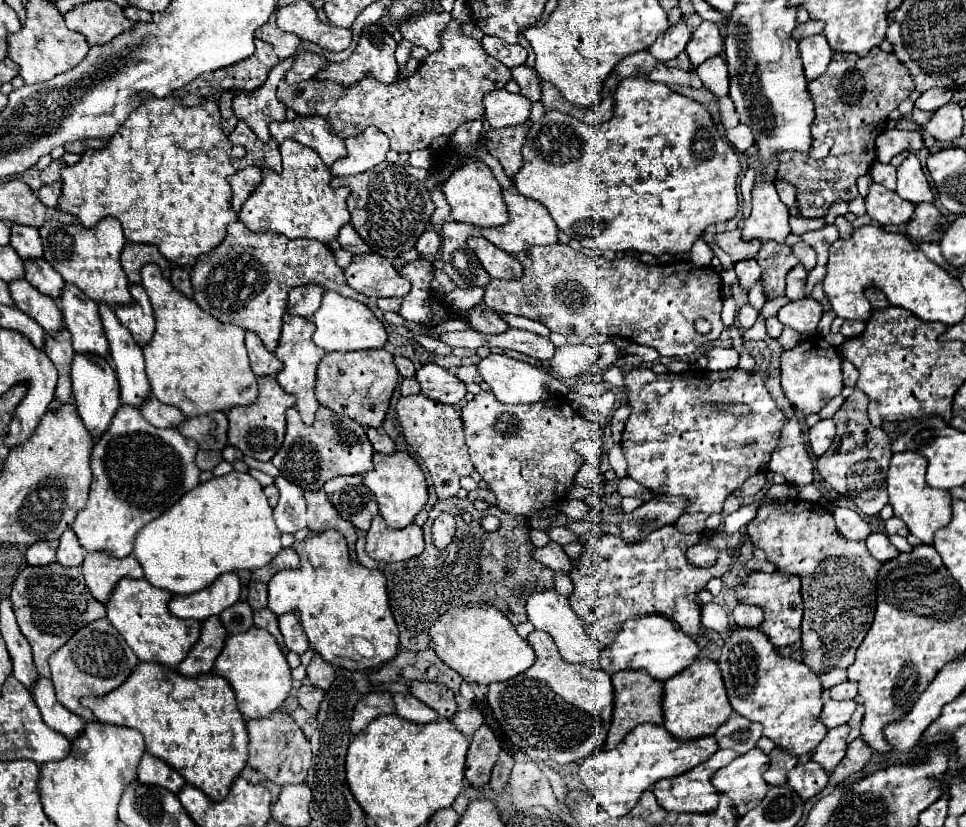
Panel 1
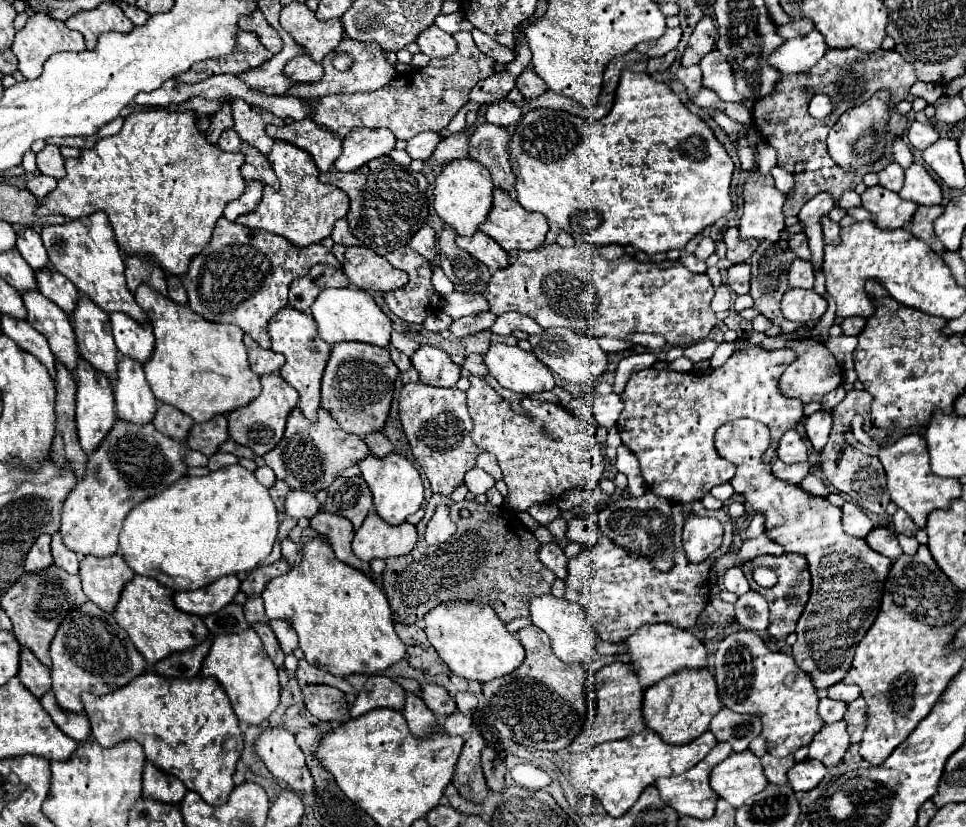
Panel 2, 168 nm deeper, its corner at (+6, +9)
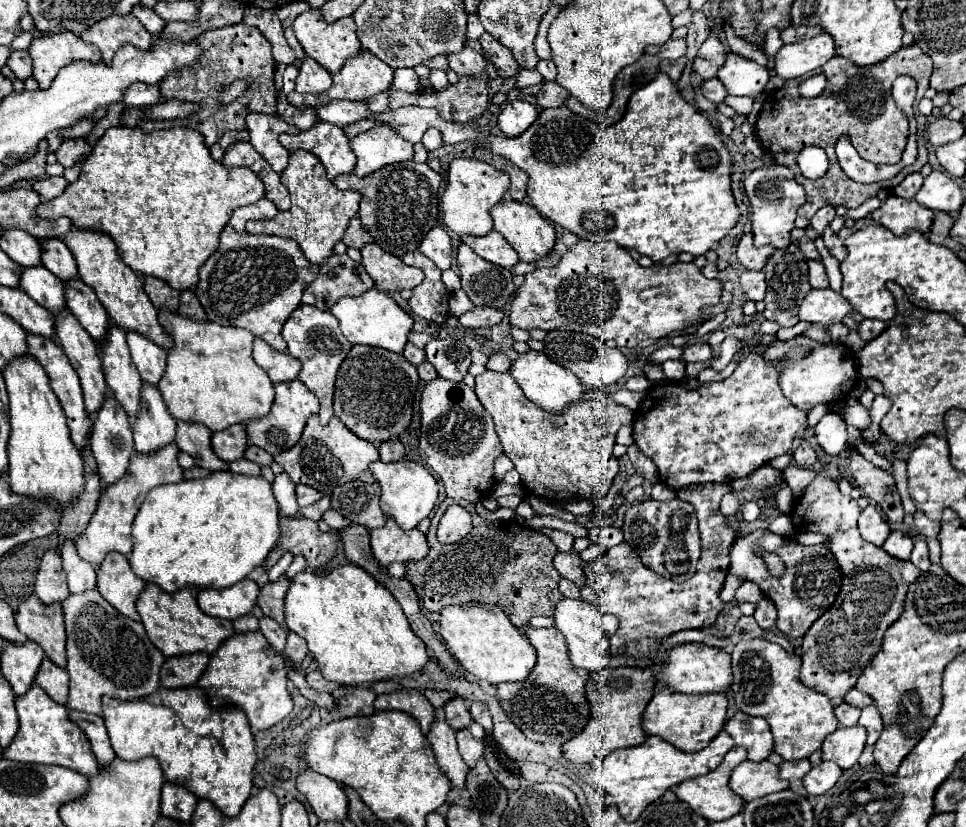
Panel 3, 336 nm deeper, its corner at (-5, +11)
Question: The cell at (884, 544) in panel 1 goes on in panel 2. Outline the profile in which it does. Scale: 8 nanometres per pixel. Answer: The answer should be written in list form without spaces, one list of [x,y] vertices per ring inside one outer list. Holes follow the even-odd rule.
[[[873,528],[867,534],[865,542],[869,542],[869,546],[875,552],[879,552],[879,554],[891,558],[891,560],[895,560],[903,552],[901,546],[899,546],[899,542],[897,542],[897,538],[895,538],[895,534],[889,528]]]

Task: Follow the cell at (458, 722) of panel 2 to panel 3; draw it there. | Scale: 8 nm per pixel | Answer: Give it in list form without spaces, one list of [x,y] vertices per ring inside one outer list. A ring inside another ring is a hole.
[[[468,728],[458,730],[458,732],[456,732],[456,740],[458,740],[458,750],[460,750],[464,762],[466,762],[470,768],[474,768],[476,762],[478,762],[478,758],[480,758],[482,752],[484,752],[484,742],[472,738],[472,734],[470,734]]]

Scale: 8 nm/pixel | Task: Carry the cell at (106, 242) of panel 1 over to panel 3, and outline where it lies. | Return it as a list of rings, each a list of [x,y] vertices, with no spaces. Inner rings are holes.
[[[74,228],[68,232],[64,242],[70,248],[70,252],[74,252],[74,258],[78,262],[80,280],[96,290],[96,296],[104,304],[110,318],[116,320],[116,324],[120,324],[120,328],[124,328],[124,332],[144,334],[144,338],[152,340],[154,344],[158,344],[160,348],[164,348],[168,352],[172,348],[172,338],[160,326],[158,310],[148,300],[148,294],[144,292],[142,278],[136,276],[136,272],[132,272],[120,260],[114,240],[110,240],[106,234],[100,234],[100,232]]]

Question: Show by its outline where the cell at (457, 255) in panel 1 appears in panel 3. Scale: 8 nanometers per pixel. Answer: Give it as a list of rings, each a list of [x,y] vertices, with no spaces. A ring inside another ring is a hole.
[[[460,244],[456,260],[462,290],[476,306],[490,306],[498,310],[506,308],[506,304],[516,292],[510,270],[486,262],[466,244]]]

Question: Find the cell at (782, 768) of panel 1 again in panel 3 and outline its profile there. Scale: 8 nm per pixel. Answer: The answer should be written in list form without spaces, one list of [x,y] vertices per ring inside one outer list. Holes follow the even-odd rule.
[[[804,758],[804,760],[794,760],[794,762],[784,762],[780,766],[780,778],[782,780],[788,780],[790,784],[790,790],[800,794],[800,796],[808,796],[804,784],[802,784],[802,778],[810,772],[810,762]]]

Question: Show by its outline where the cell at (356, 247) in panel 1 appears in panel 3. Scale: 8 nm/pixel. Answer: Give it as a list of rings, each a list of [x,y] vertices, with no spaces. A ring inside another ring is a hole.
[[[352,218],[350,224],[348,224],[348,228],[346,228],[346,234],[344,234],[342,242],[344,242],[348,248],[358,248],[358,250],[360,250],[364,244],[372,242],[372,236],[362,228],[362,224],[360,224],[358,218]]]

